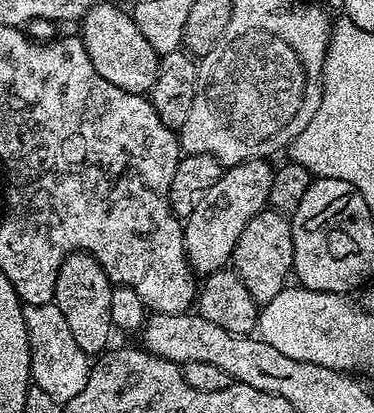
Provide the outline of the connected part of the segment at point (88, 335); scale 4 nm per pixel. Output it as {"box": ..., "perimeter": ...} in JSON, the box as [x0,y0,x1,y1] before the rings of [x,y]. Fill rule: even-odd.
{"box":[53,252,114,356],"perimeter":[[[81,252],[70,254],[60,264],[53,303],[64,314],[64,321],[68,324],[76,344],[89,356],[101,355],[111,345],[112,312],[110,309],[113,291],[114,286],[110,278],[92,255]]]}

